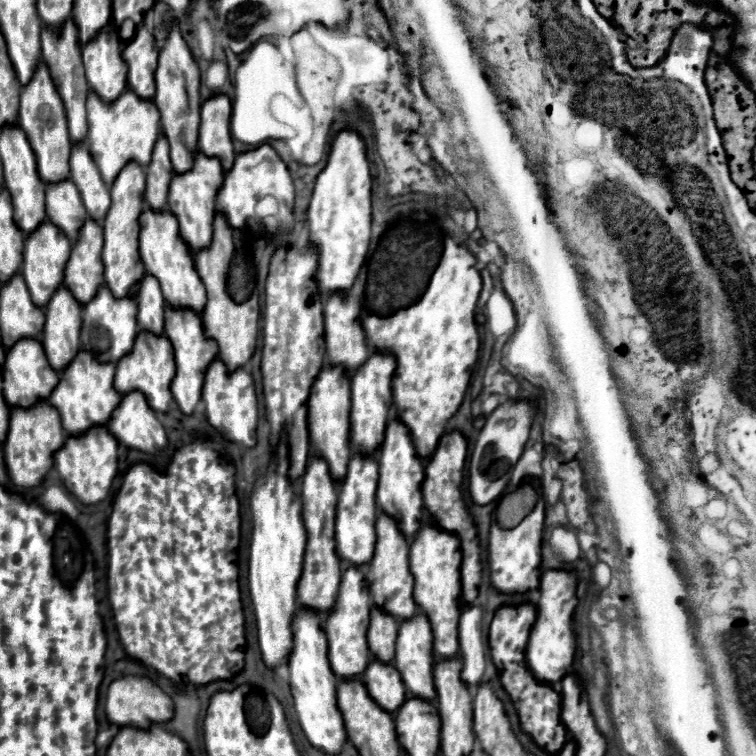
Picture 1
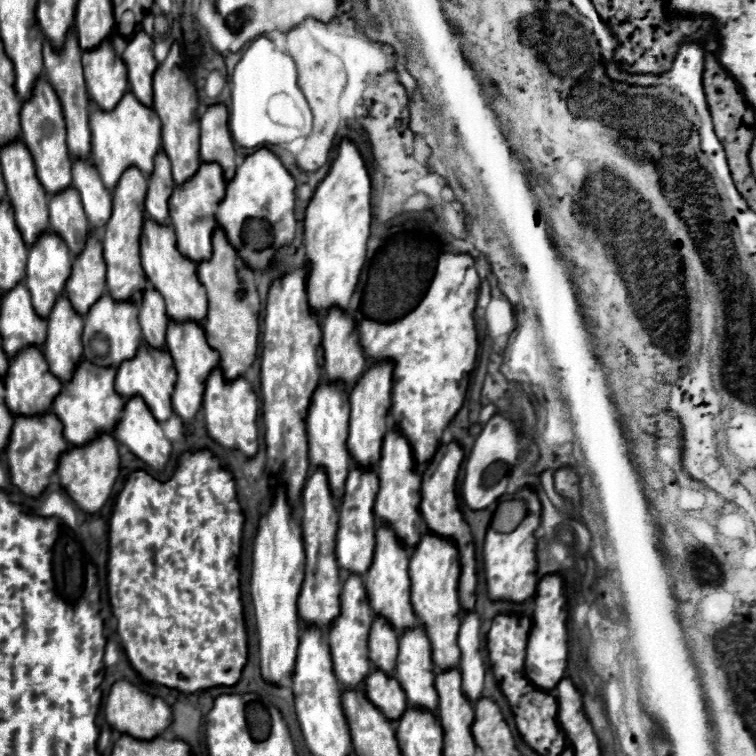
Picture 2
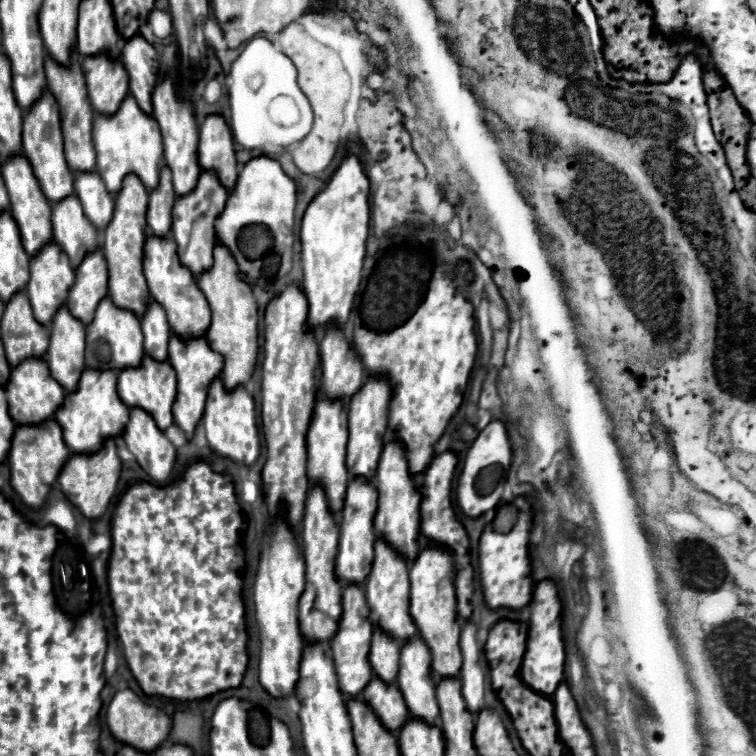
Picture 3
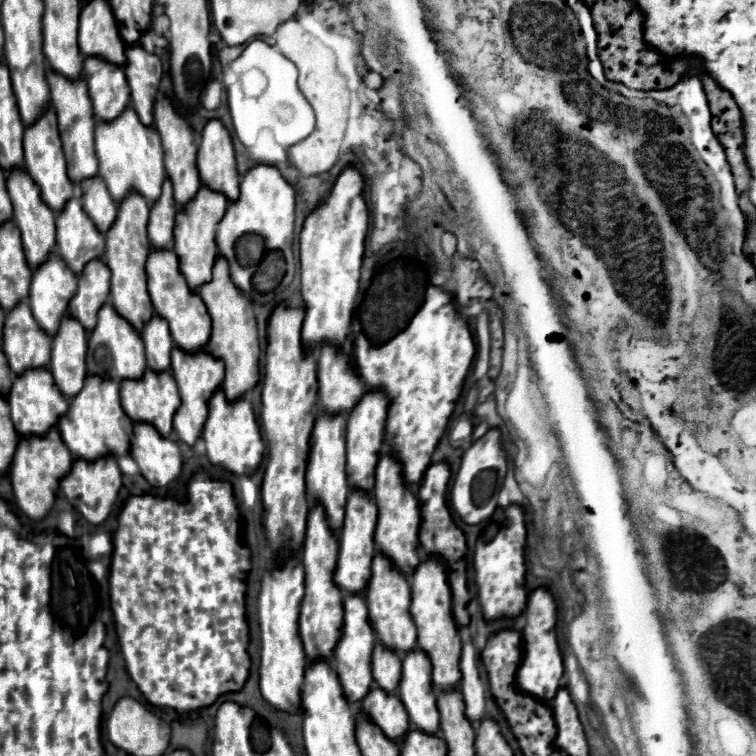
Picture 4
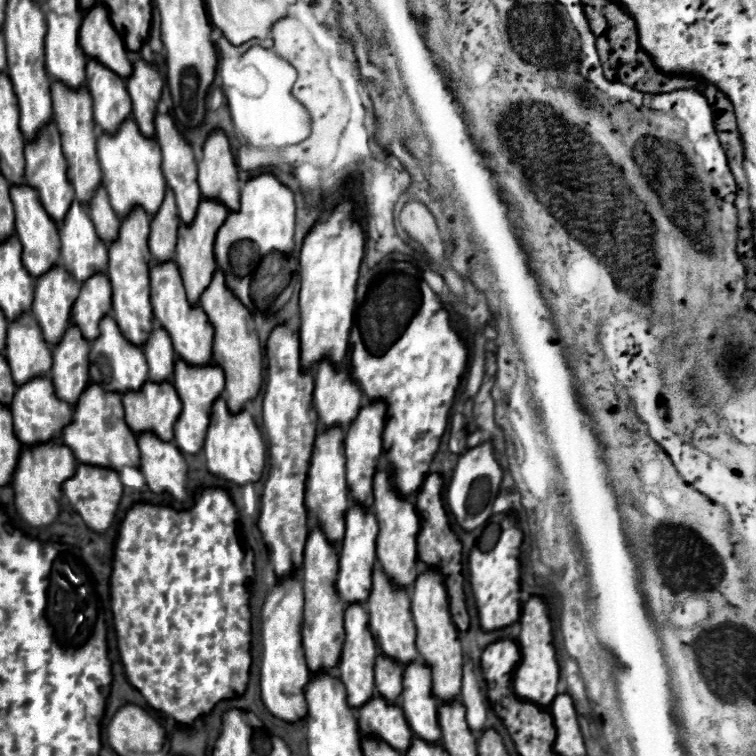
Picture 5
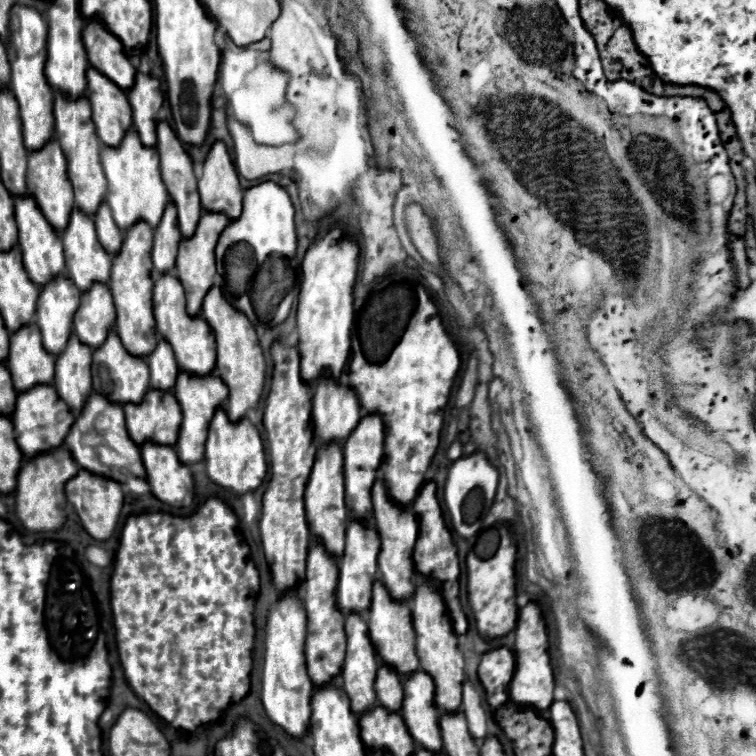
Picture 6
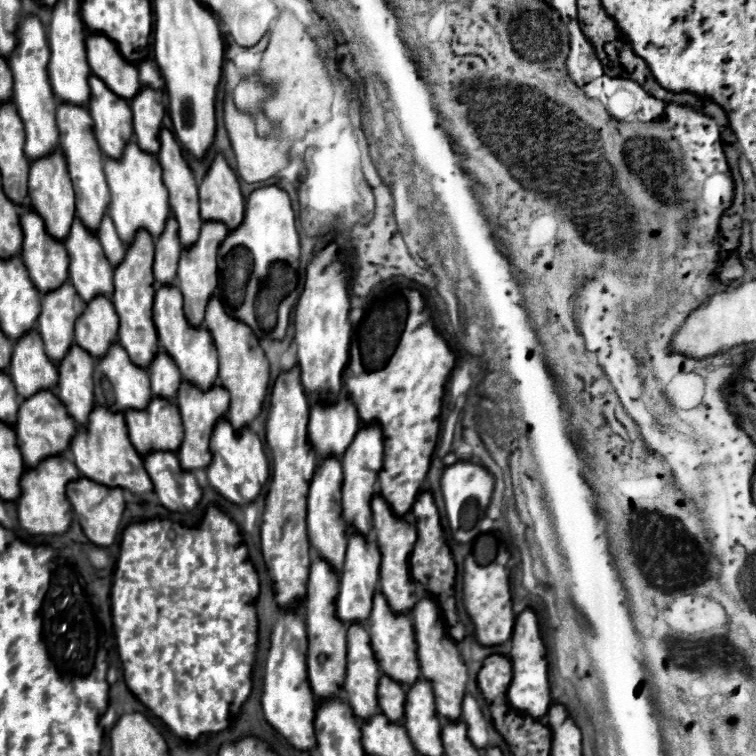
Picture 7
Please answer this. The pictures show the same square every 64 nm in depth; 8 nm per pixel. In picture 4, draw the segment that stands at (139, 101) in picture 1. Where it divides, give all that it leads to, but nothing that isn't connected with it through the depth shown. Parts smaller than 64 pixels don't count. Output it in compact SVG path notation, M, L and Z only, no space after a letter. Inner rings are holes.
M128 104L126 110L114 118L112 122L98 122L94 130L94 146L98 158L98 176L104 180L112 200L118 204L130 188L136 188L148 204L152 204L160 192L164 182L164 152L162 140L154 126L144 126L136 114L136 110Z

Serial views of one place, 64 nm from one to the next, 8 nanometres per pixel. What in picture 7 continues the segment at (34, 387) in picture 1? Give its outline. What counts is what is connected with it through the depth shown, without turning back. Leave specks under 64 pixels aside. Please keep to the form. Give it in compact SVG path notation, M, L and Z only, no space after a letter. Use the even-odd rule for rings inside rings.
M36 392L32 400L22 400L22 404L18 406L14 430L26 466L36 466L40 460L58 456L68 450L68 444L76 432L76 422L68 416L66 406L58 400L54 392Z

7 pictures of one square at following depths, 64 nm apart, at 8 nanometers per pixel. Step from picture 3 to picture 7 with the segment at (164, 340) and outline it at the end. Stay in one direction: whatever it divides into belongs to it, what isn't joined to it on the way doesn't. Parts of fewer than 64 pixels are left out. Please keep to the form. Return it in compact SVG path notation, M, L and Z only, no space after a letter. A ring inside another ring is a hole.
M160 350L160 356L152 360L152 368L148 368L148 374L154 396L162 396L168 400L176 398L180 386L180 372L176 372L176 364L172 364L172 358L164 350Z

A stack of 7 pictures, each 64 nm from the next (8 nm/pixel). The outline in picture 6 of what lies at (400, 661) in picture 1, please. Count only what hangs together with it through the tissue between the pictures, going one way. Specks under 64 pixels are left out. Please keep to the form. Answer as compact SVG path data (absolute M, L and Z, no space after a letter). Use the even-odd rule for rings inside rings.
M416 670L408 680L404 680L404 700L402 700L402 718L408 726L410 736L422 748L432 752L442 750L440 738L440 712L434 702L432 678Z

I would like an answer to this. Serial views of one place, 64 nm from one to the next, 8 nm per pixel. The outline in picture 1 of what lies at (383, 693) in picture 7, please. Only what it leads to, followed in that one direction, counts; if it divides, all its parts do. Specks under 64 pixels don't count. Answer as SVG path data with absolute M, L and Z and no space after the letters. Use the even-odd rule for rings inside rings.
M372 604L372 616L368 624L368 648L374 658L382 662L392 662L396 652L396 634L398 634L398 622L388 616L388 612L380 612Z

